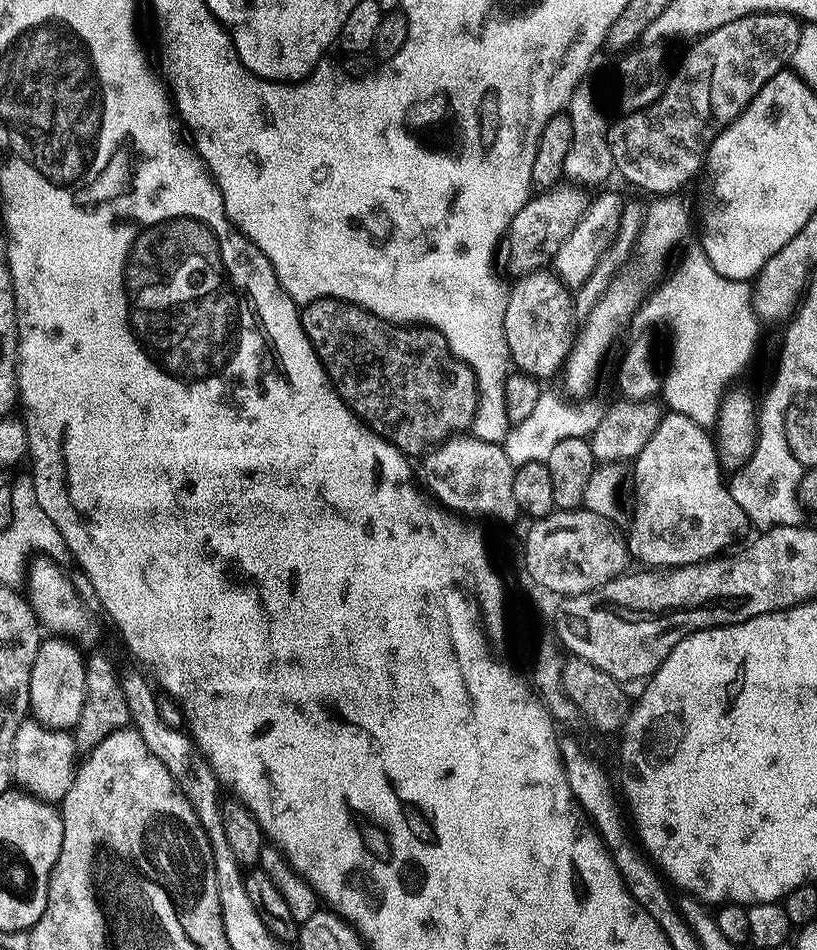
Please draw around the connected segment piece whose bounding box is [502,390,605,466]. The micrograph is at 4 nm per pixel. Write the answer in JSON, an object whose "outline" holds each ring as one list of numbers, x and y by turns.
{"outline":[[548,390,541,391,530,418,526,418,526,422,520,422,509,428,508,437,504,439,502,445,506,458,510,458,514,466,531,460,547,462,550,458,550,450,554,450,554,446,562,442,562,438,591,437,592,431,598,426,604,413,605,409,599,408,592,400,584,400,581,404,571,404,570,401,563,400,562,397,555,396]]}

